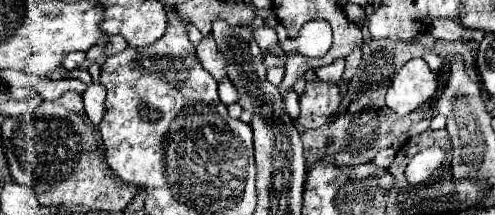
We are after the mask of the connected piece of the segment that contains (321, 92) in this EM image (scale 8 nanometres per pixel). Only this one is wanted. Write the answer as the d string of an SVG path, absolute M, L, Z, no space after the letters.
M316 78L314 82L306 82L304 94L300 96L300 118L298 128L320 128L338 108L340 104L340 86L334 82L326 82Z

